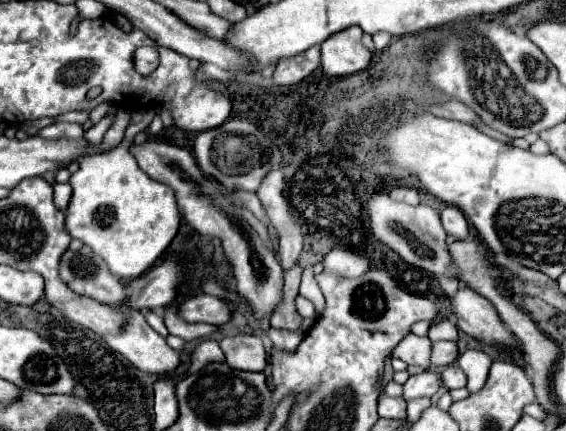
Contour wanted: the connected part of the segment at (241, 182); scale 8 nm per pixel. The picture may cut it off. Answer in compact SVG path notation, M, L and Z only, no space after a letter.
M228 120L226 124L200 132L194 142L194 154L204 174L218 180L226 190L256 192L264 176L282 164L280 148L252 122Z

